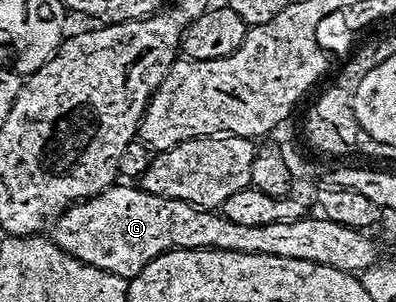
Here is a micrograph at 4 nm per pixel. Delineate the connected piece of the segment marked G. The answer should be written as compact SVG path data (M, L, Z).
M138 185L107 187L90 199L71 203L53 220L52 231L53 227L52 238L61 251L127 281L135 279L144 265L169 251L213 249L292 257L351 273L361 273L366 267L374 266L379 258L373 241L366 236L369 234L331 219L303 217L272 221L272 225L236 225L236 221L228 221L213 210L168 197L156 197Z

